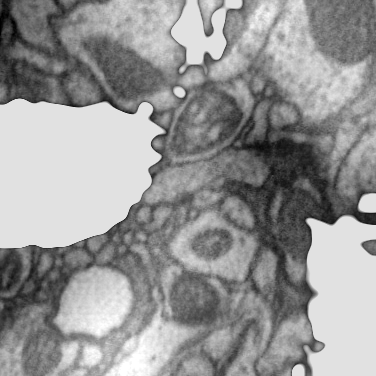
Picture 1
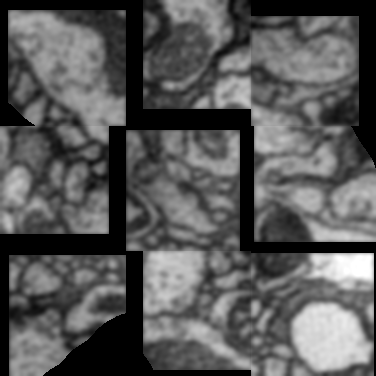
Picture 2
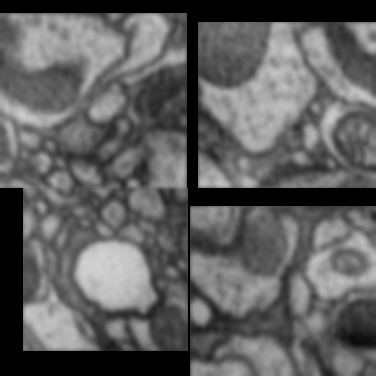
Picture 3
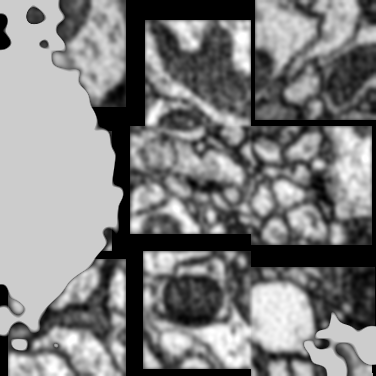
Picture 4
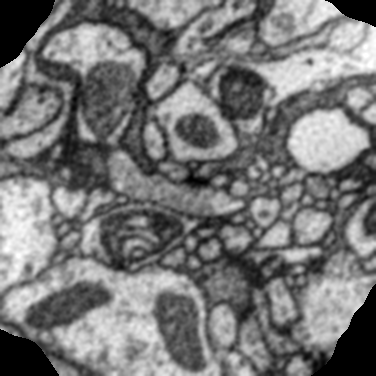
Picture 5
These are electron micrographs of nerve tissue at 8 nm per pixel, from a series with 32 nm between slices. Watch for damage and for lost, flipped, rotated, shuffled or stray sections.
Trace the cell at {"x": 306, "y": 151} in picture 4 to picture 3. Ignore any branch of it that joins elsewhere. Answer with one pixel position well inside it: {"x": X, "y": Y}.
{"x": 124, "y": 165}

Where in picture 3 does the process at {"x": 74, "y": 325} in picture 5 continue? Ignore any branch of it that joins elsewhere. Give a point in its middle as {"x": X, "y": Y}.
{"x": 31, "y": 57}

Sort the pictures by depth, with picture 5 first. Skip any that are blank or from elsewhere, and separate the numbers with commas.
5, 1, 2, 3, 4

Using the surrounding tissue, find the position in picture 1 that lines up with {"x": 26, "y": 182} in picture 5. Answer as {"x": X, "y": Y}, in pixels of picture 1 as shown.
{"x": 327, "y": 108}

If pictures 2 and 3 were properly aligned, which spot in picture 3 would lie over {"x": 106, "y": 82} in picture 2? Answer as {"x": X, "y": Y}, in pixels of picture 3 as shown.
{"x": 69, "y": 55}

